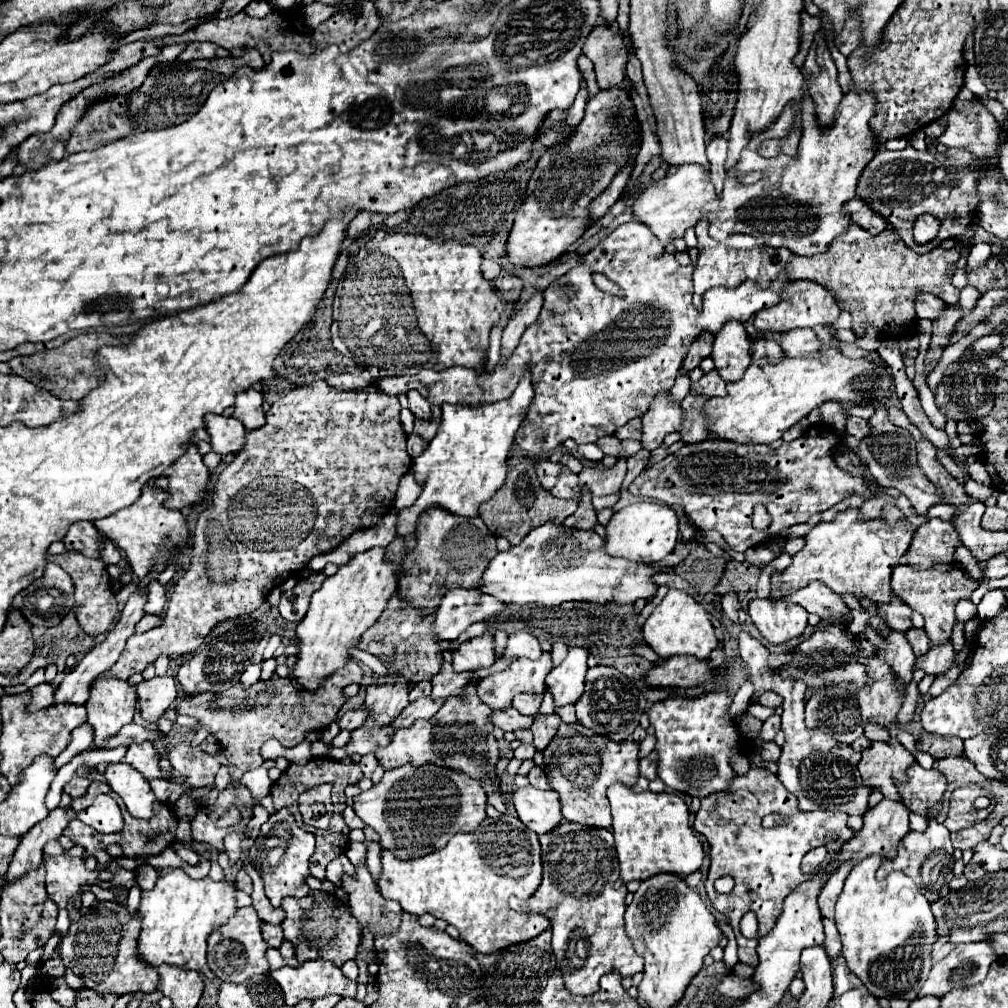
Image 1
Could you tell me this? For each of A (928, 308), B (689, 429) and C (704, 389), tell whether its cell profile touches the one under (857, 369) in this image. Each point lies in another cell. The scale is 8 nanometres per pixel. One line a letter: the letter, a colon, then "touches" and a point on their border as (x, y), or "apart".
A: apart
B: touches (706, 418)
C: touches (720, 396)

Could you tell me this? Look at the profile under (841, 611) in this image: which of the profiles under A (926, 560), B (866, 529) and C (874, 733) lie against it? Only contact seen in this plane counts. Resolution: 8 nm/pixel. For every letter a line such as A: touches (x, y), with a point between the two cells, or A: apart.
A: apart
B: touches (811, 583)
C: apart

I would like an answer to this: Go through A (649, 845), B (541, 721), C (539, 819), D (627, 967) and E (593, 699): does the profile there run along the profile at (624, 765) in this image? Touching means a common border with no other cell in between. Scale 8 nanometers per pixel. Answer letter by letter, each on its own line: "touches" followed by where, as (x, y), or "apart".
A: touches (608, 799)
B: touches (548, 743)
C: touches (560, 802)
D: touches (585, 825)
E: touches (610, 739)

